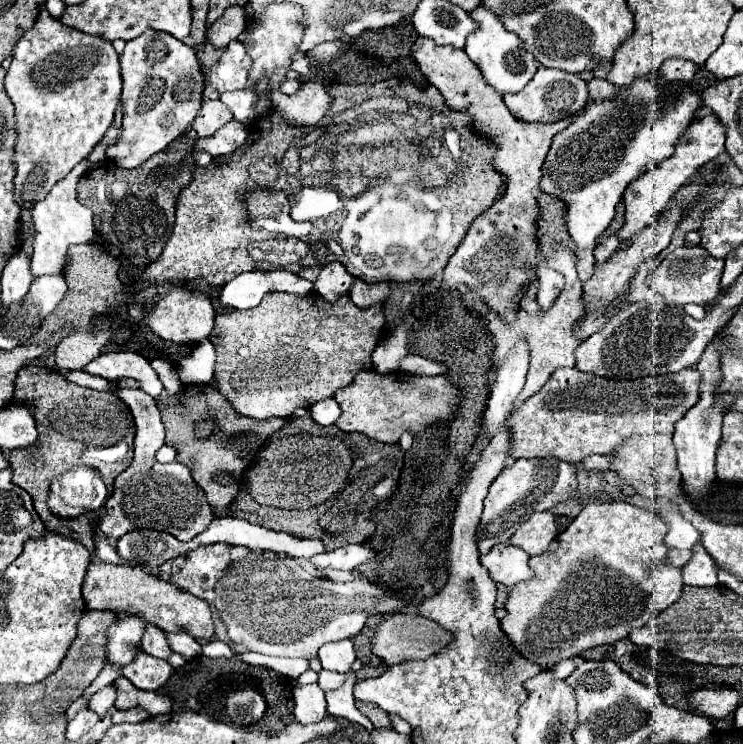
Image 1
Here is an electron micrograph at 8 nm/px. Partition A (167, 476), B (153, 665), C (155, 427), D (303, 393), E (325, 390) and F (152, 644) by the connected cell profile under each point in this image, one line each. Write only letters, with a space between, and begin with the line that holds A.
A C
B
D E
F

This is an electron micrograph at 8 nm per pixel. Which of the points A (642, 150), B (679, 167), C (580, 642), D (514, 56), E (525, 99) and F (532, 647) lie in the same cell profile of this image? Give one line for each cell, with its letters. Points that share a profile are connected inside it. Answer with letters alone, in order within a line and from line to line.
A
B
C F
D
E

